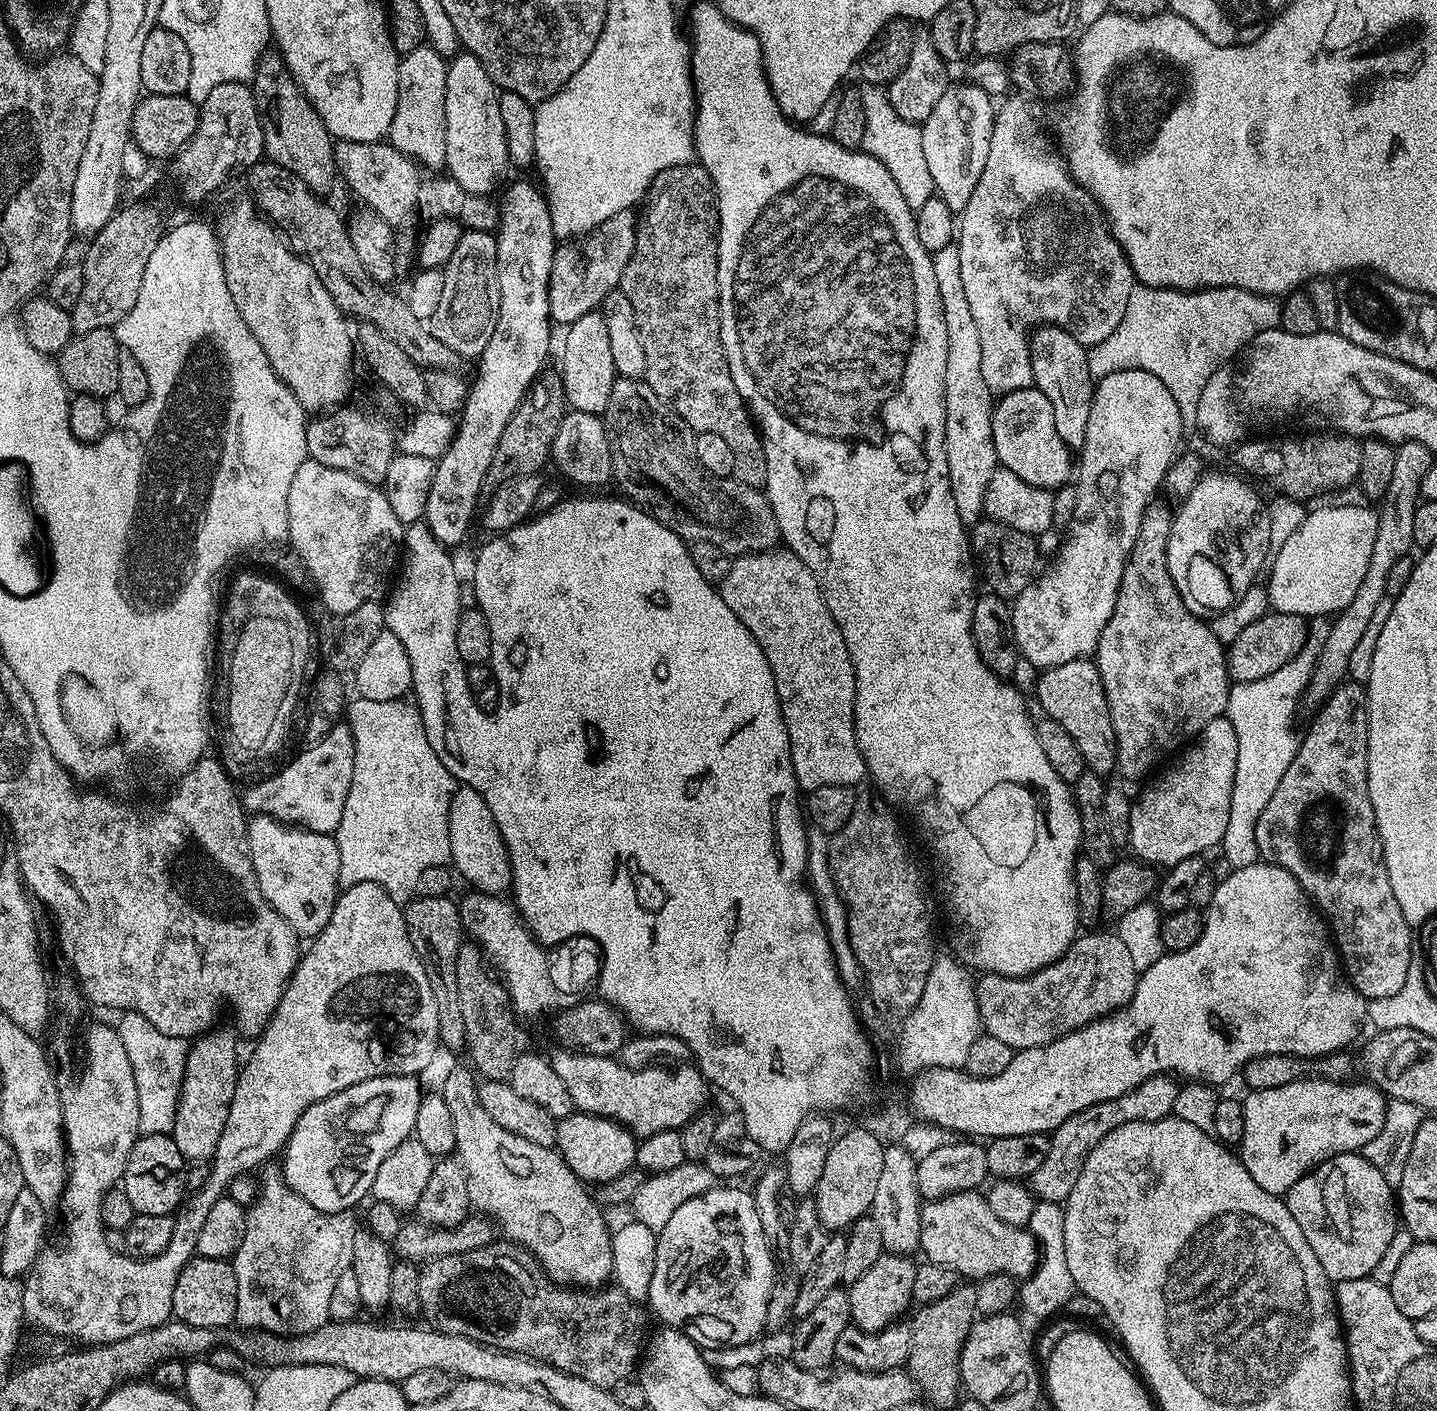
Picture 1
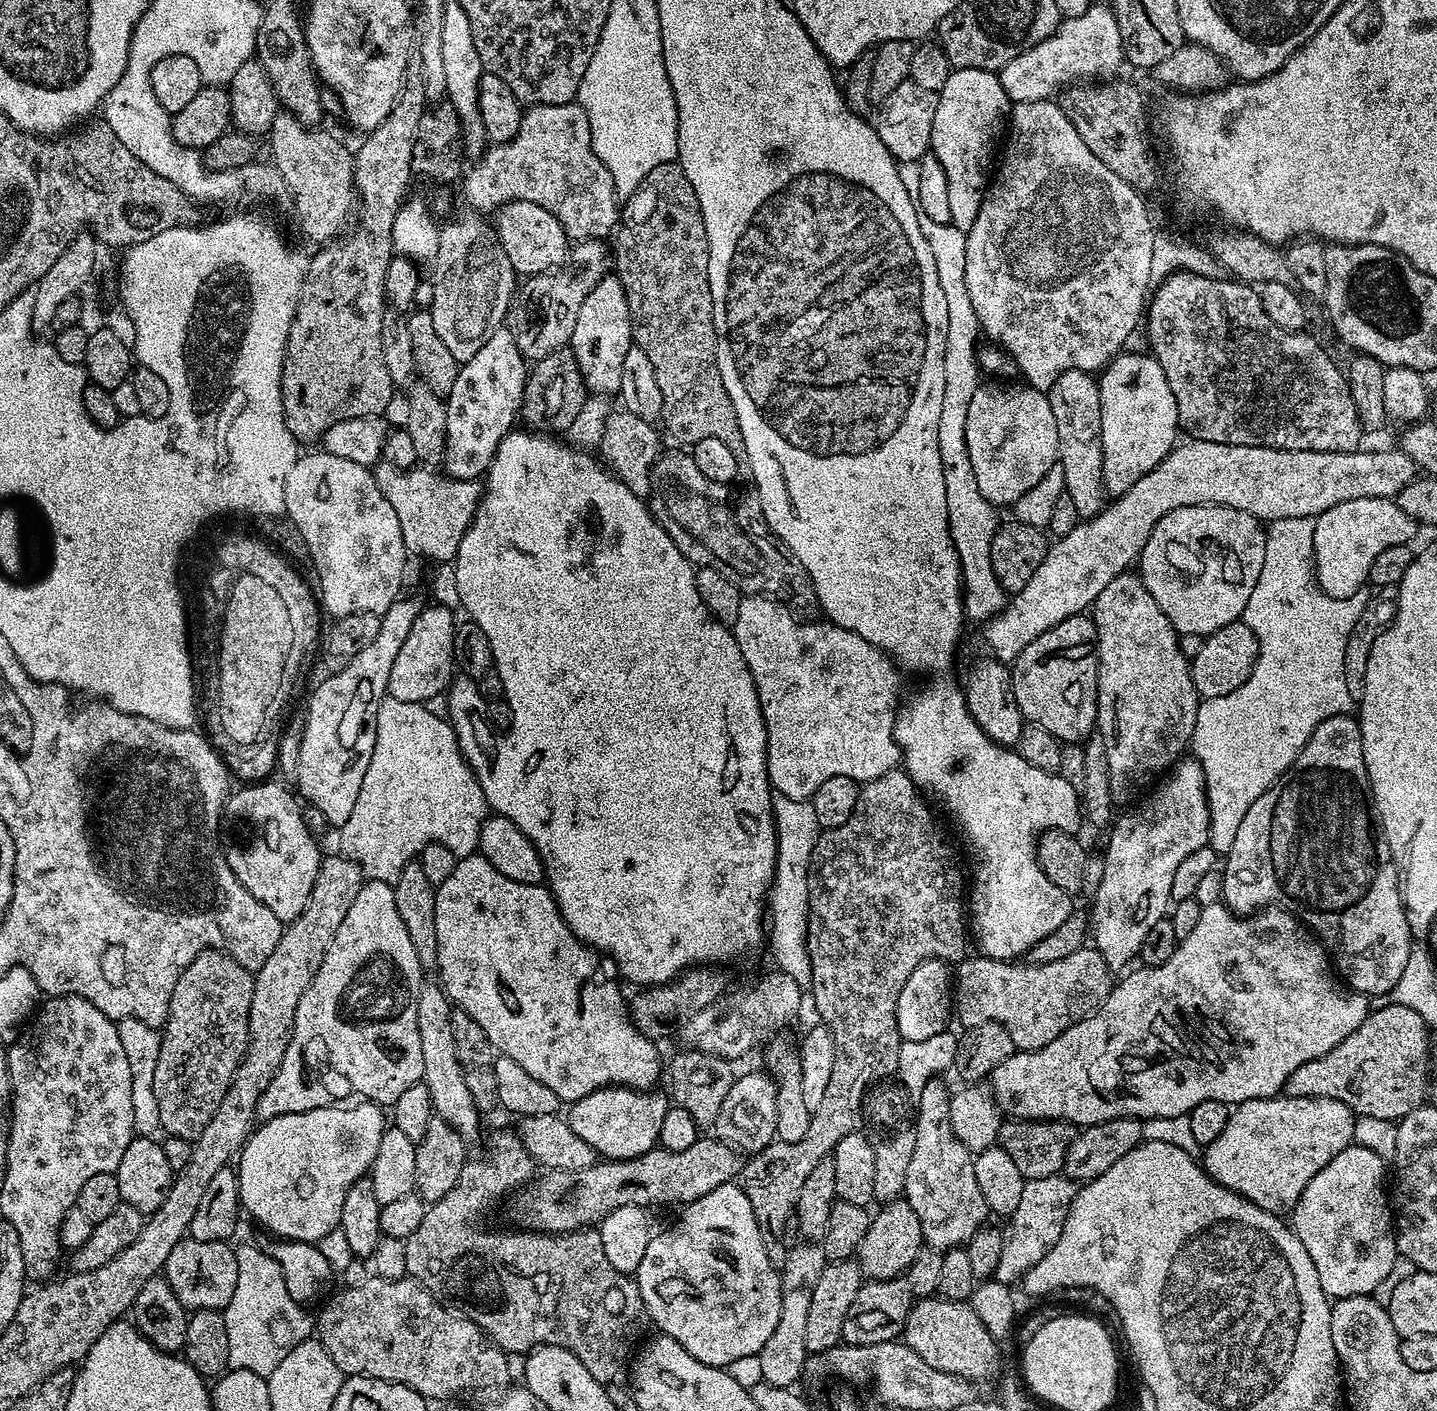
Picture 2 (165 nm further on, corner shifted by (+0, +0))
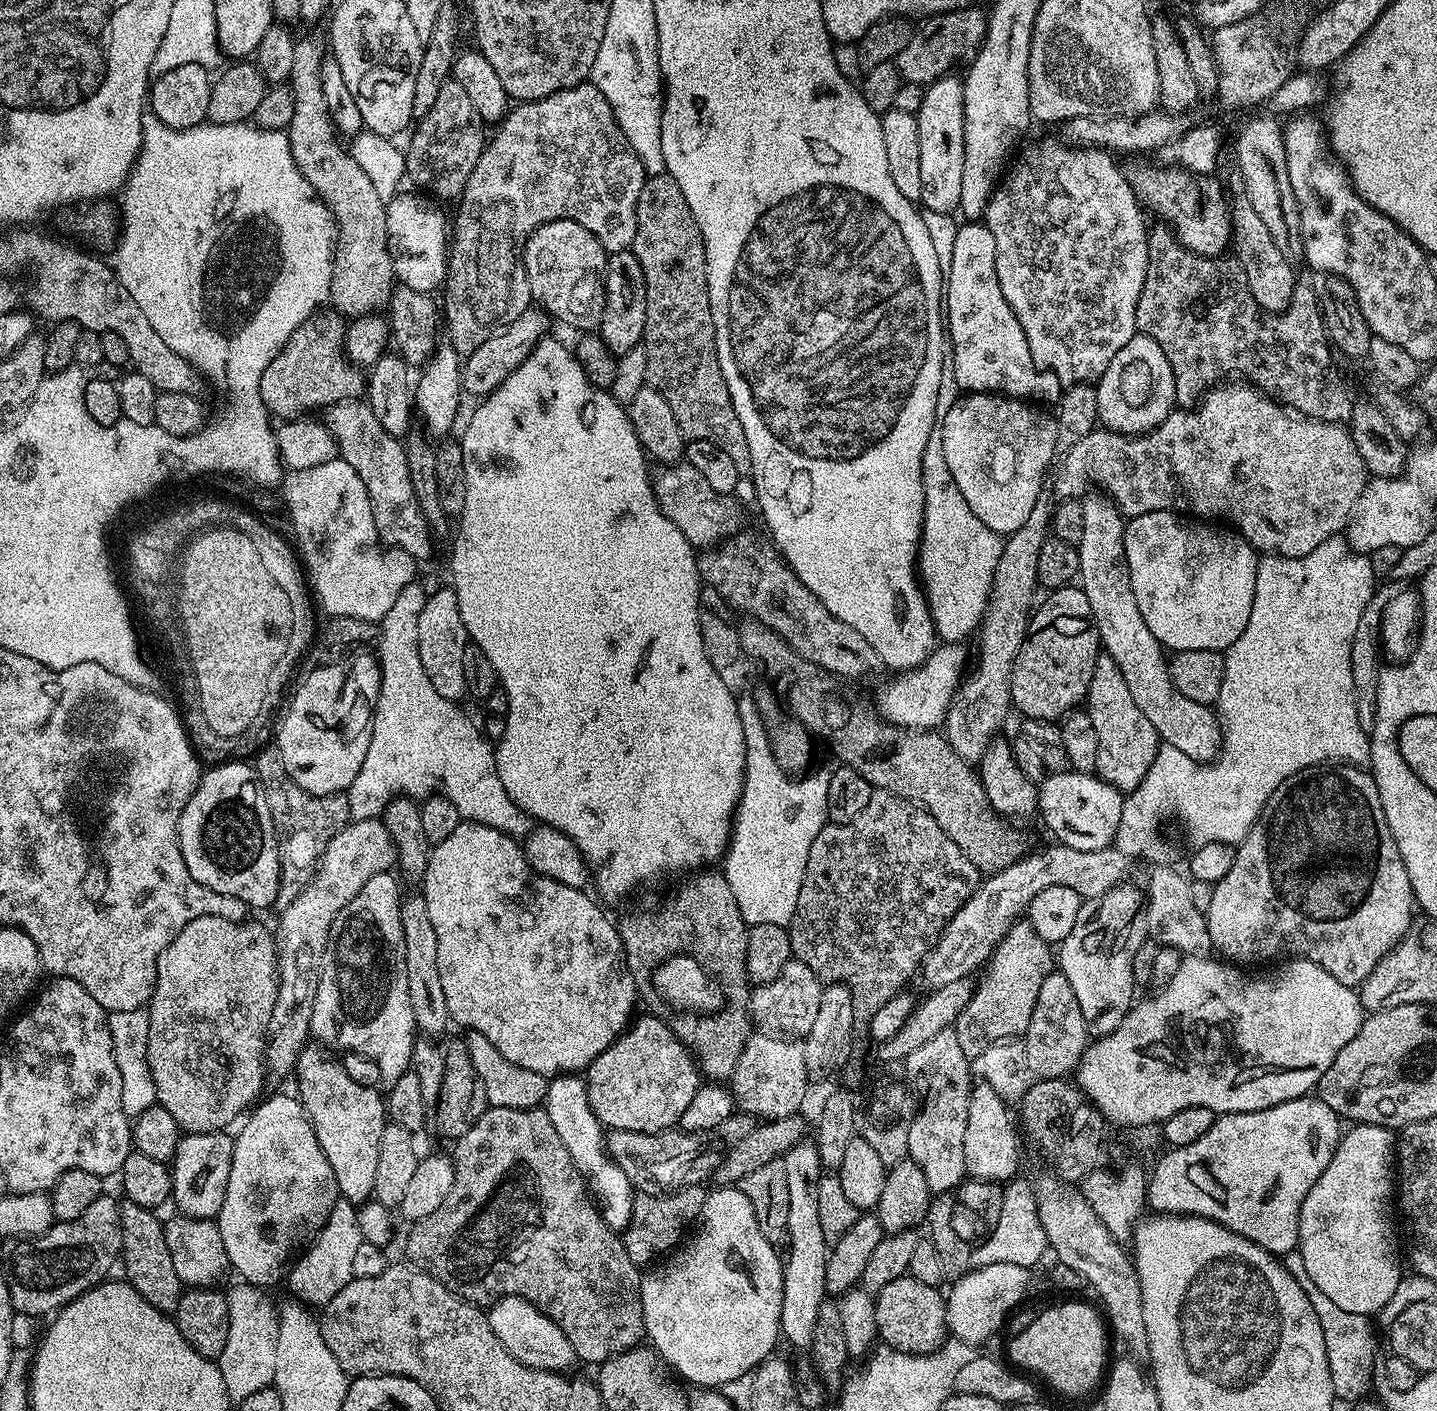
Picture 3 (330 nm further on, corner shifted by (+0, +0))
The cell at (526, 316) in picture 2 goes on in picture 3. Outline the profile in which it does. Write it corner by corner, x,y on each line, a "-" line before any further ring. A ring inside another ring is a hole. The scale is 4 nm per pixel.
530,306
521,316
514,318
499,334
489,334
486,342
478,346
463,361
460,370
460,387
475,398
490,395
506,377
517,368
527,356
532,353
537,344
545,339
550,317
547,312
539,307

